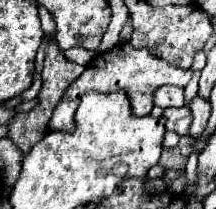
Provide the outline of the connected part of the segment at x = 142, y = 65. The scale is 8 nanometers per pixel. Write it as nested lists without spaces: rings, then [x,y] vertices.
[[[119,43],[117,47],[113,47],[107,53],[99,53],[93,61],[97,63],[89,63],[83,71],[81,77],[77,77],[63,93],[61,101],[57,103],[57,107],[53,109],[53,115],[47,123],[47,131],[65,131],[65,133],[73,133],[75,131],[75,111],[79,107],[79,101],[85,93],[89,91],[99,91],[99,93],[113,93],[113,91],[125,91],[129,95],[131,101],[131,111],[133,115],[141,117],[141,115],[149,115],[153,109],[153,91],[161,85],[177,85],[177,87],[185,87],[191,81],[191,71],[183,71],[177,69],[173,65],[169,65],[167,61],[161,61],[157,57],[153,57],[147,49],[133,49],[129,43]]]

